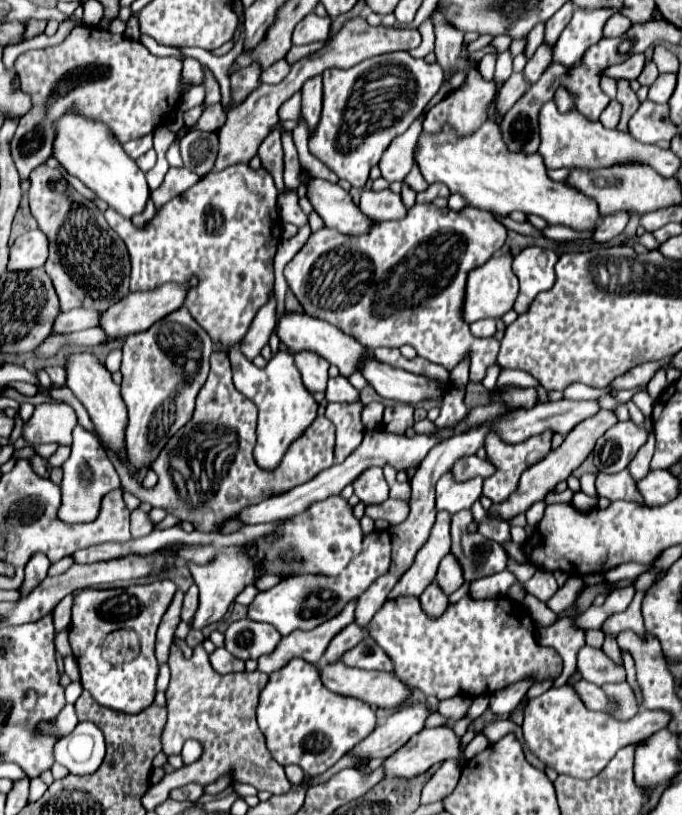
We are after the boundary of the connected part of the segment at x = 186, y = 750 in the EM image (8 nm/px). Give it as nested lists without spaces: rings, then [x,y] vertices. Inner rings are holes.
[[[187,741],[187,743],[183,745],[181,755],[183,755],[185,765],[189,765],[189,763],[193,763],[195,759],[199,759],[199,757],[201,757],[201,745],[199,745],[197,741]]]

